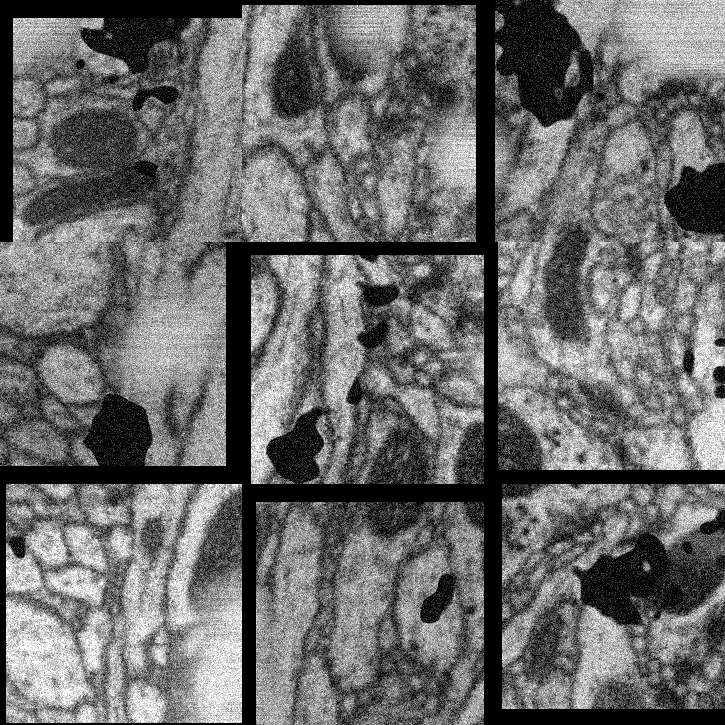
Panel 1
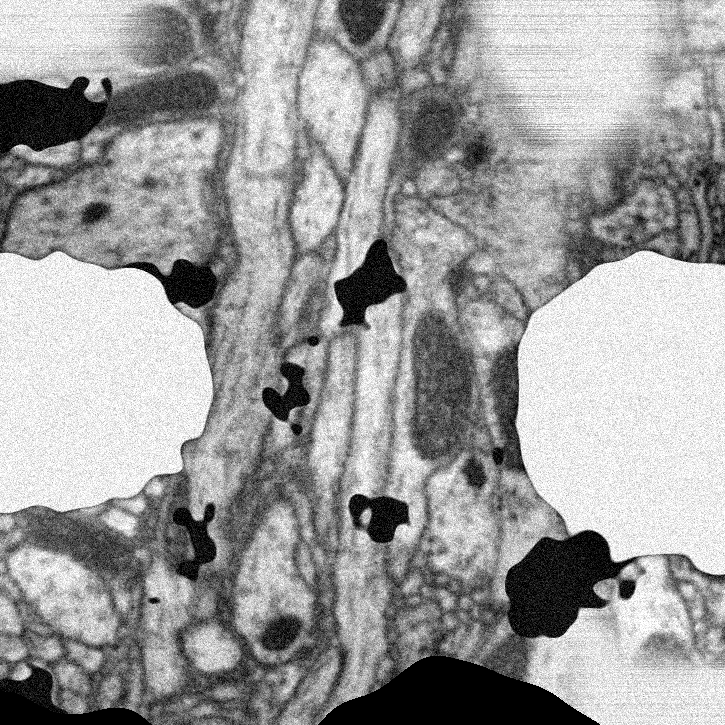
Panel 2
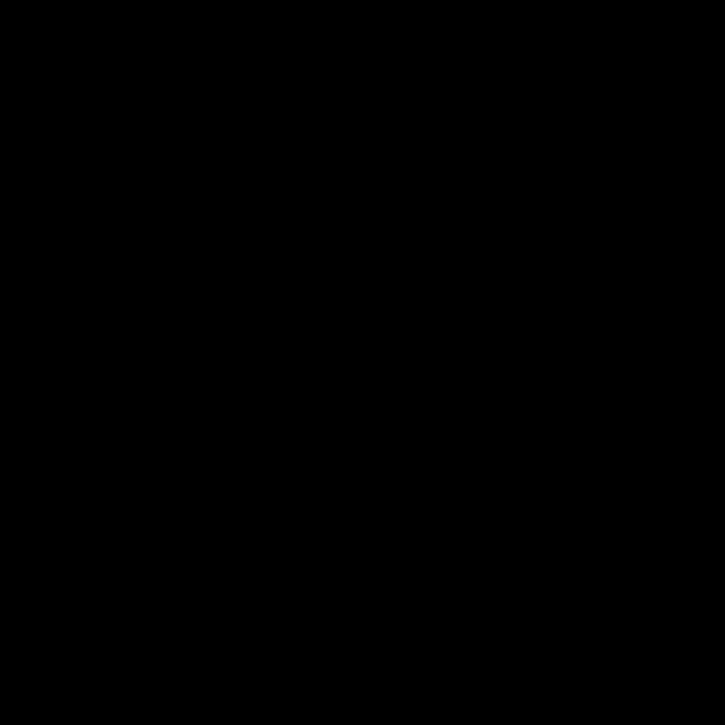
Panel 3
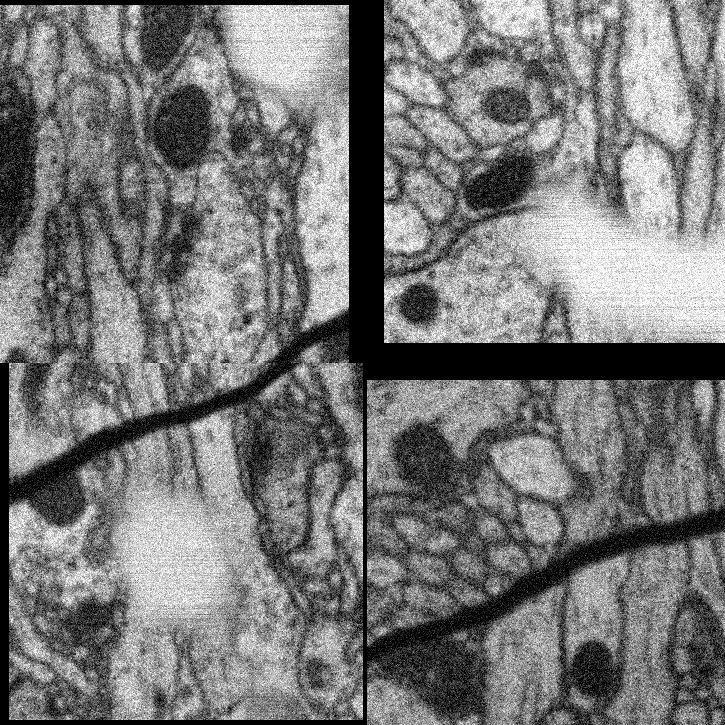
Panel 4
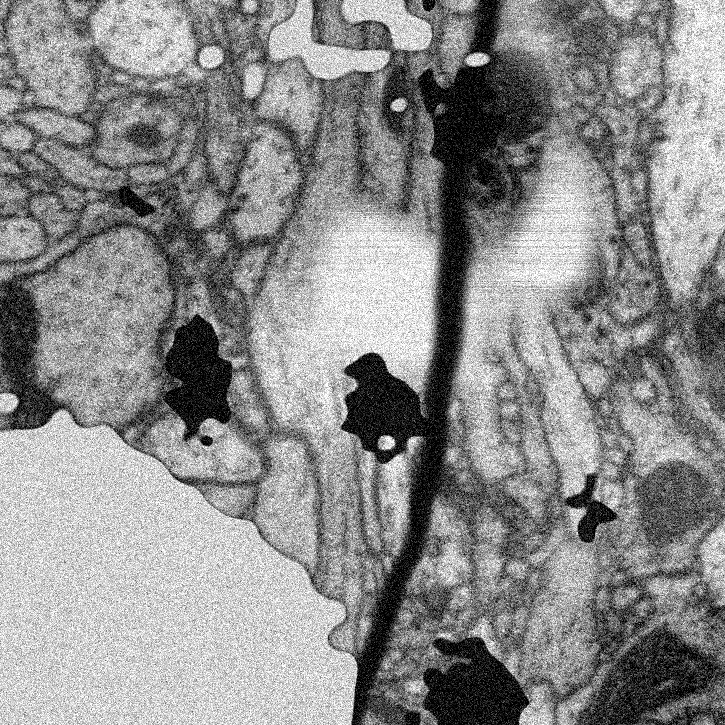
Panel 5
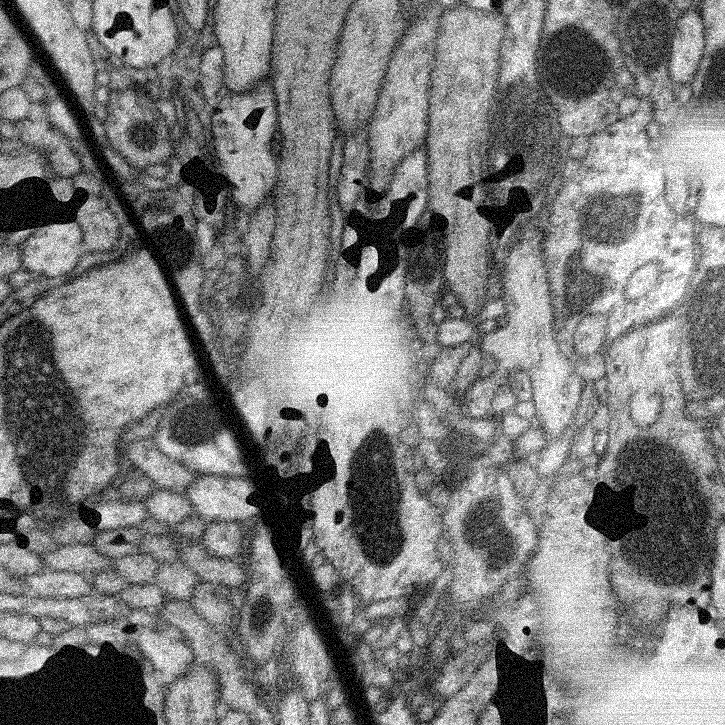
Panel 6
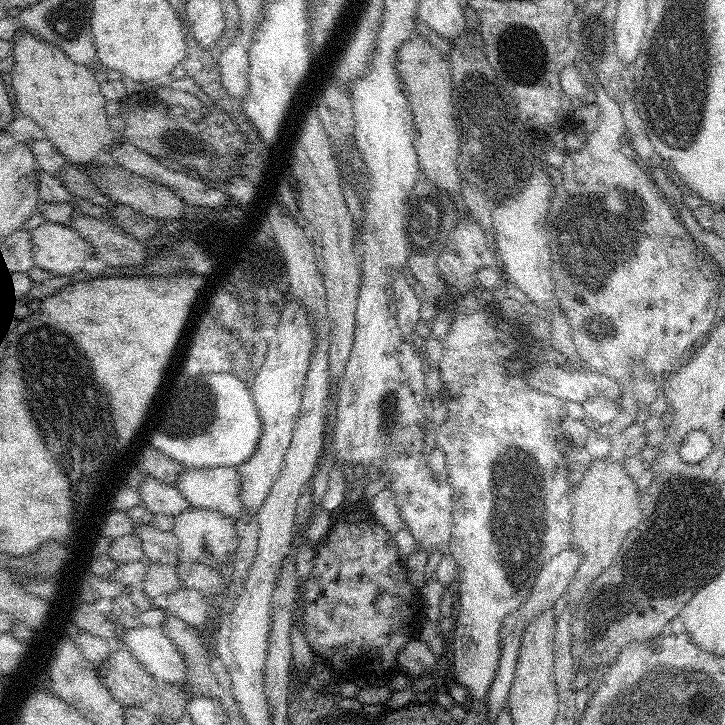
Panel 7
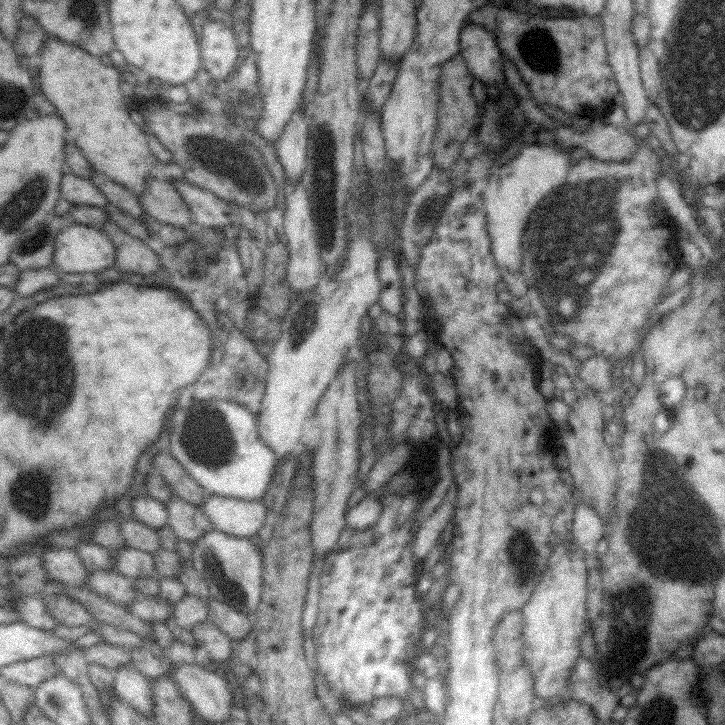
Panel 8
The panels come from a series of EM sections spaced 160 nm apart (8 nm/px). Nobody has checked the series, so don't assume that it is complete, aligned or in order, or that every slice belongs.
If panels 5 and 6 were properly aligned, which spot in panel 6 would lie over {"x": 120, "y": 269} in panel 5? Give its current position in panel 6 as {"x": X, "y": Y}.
{"x": 145, "y": 272}

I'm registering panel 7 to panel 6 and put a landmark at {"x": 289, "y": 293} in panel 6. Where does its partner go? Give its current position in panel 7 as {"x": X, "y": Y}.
{"x": 304, "y": 266}

